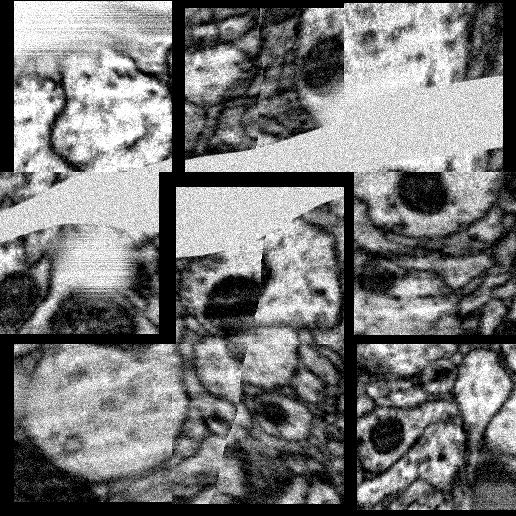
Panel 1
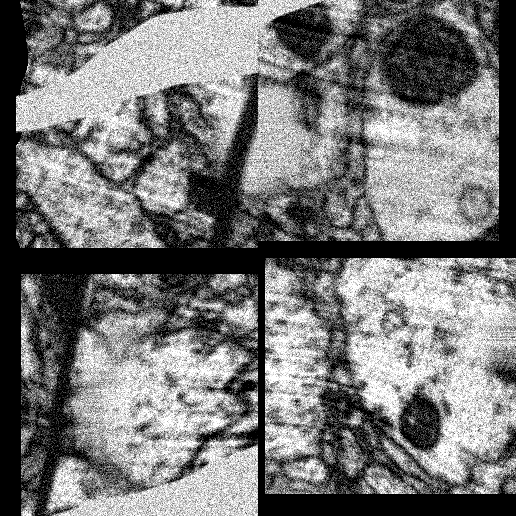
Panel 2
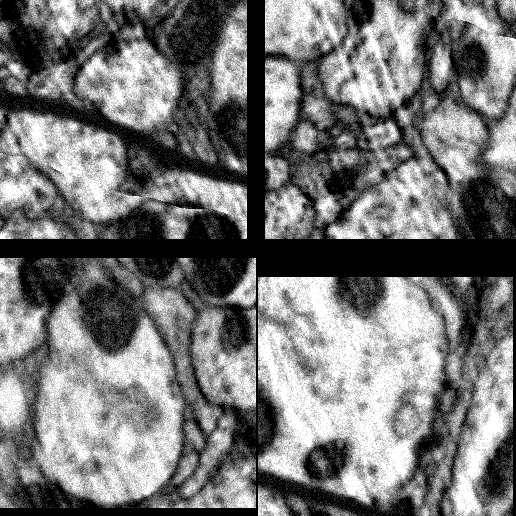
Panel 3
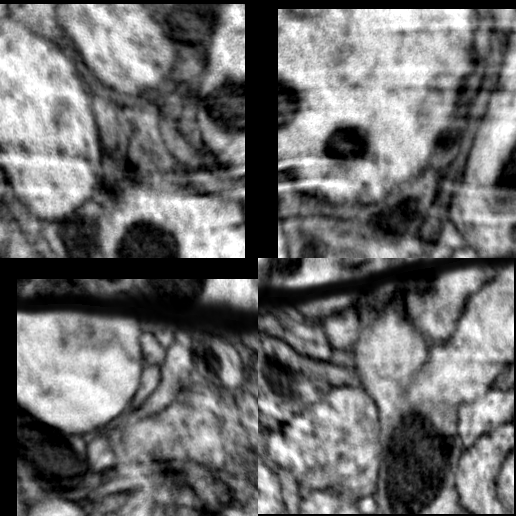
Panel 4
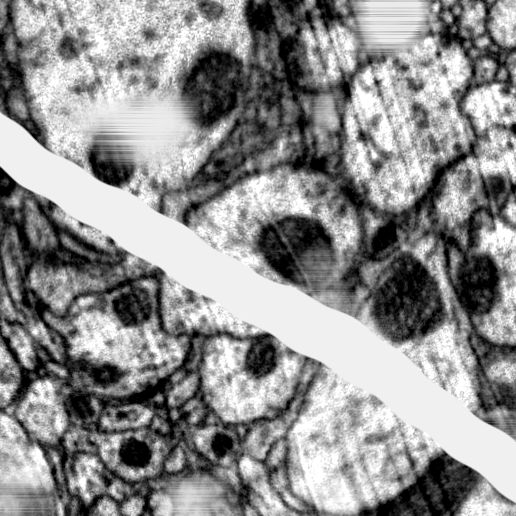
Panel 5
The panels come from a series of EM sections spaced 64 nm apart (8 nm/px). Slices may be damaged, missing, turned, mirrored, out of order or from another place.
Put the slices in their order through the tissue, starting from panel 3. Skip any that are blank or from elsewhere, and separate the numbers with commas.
3, 4, 1, 5, 2

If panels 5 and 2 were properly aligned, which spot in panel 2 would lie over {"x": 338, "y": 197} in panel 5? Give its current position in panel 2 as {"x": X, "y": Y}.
{"x": 102, "y": 485}

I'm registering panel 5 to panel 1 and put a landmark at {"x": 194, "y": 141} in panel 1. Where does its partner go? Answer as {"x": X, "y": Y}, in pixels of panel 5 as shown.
{"x": 319, "y": 150}

